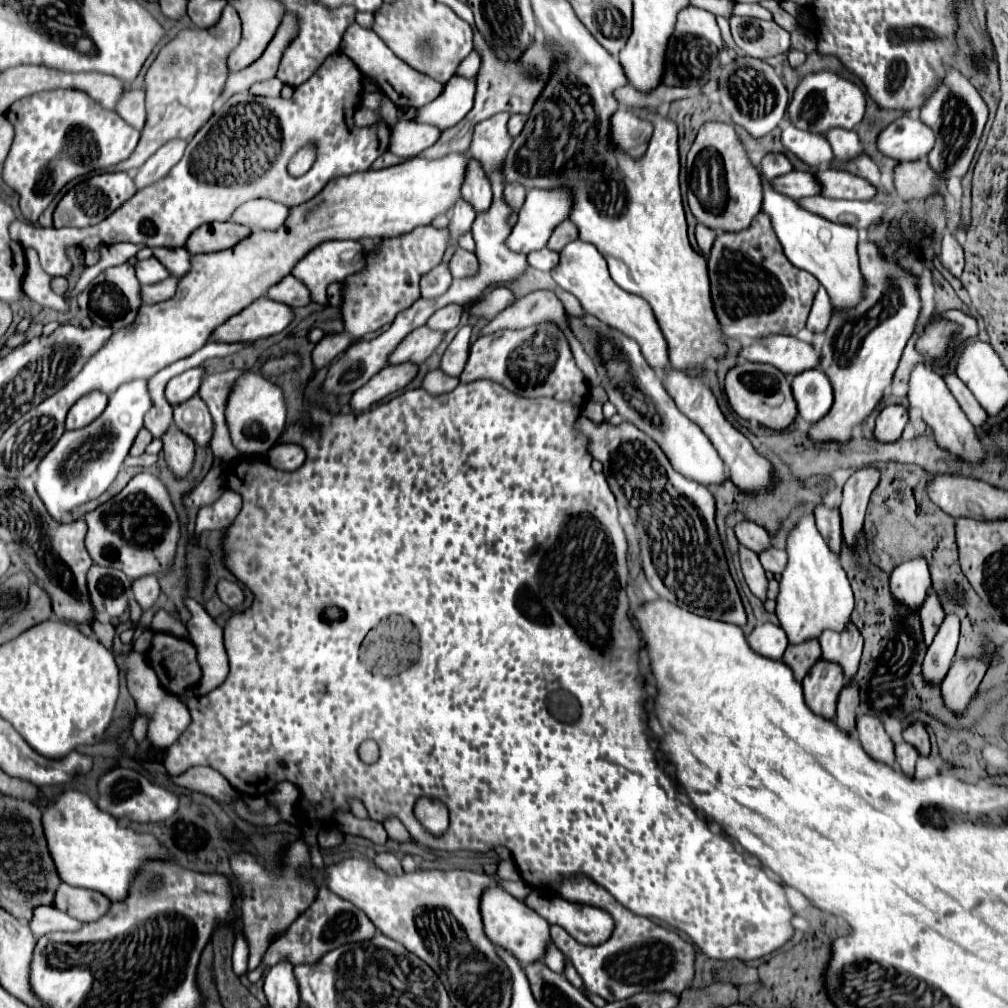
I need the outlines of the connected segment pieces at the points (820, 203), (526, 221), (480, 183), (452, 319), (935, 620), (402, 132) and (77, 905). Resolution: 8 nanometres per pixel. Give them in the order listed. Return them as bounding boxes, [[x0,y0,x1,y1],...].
[[796,196,884,234],[506,188,574,254],[462,158,492,212],[426,304,464,330],[920,592,944,646],[390,120,442,158],[54,884,110,922]]

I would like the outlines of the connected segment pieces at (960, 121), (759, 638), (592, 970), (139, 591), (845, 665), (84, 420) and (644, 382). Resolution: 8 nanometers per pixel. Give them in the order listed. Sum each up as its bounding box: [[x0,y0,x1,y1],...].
[[920,68,988,180],[748,622,788,660],[550,874,696,1002],[132,576,160,610],[820,624,864,682],[66,390,108,430],[570,314,728,486]]

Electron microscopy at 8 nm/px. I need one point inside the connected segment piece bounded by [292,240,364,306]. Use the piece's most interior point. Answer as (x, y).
(332, 261)

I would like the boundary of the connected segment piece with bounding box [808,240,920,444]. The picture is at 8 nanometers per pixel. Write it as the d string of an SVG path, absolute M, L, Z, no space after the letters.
M862 240L858 244L858 256L866 278L866 300L854 310L834 312L824 332L820 370L826 372L834 388L834 404L820 422L808 428L808 438L814 444L852 440L854 430L878 408L890 390L902 350L916 328L920 312L916 278L906 274L896 262L884 260L872 242Z

